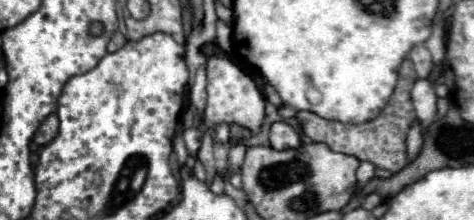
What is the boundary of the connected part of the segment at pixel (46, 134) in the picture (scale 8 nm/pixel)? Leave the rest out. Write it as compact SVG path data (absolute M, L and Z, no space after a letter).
M51 114L51 116L41 124L41 128L39 128L39 132L35 133L33 141L41 147L49 144L49 142L57 136L57 128L59 128L59 120L57 120L55 114Z

